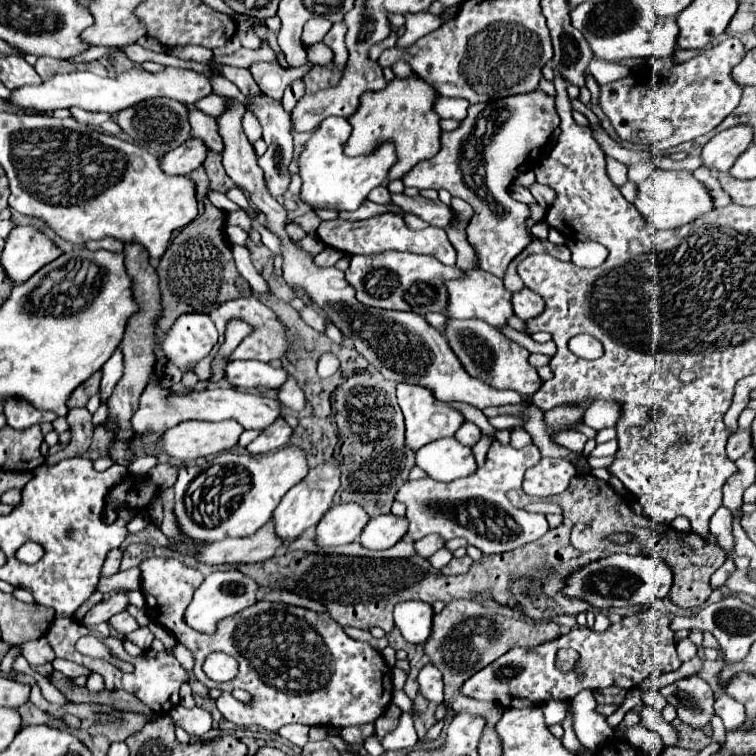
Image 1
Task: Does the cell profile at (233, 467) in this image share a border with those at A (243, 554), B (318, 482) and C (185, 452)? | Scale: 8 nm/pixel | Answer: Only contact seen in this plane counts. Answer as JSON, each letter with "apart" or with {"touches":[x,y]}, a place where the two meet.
{"A":{"touches":[243,536]},"B":{"touches":[287,492]},"C":{"touches":[218,454]}}

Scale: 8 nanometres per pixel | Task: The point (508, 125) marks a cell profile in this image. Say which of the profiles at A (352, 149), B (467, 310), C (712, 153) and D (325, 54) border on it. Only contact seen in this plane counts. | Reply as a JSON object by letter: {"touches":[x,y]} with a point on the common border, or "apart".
{"A":{"touches":[425,159]},"B":{"touches":[490,273]},"C":"apart","D":"apart"}

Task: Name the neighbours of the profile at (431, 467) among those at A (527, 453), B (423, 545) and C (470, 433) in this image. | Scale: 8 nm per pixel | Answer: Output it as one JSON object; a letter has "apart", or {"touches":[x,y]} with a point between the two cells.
{"A":{"touches":[453,480]},"B":"apart","C":{"touches":[461,442]}}

